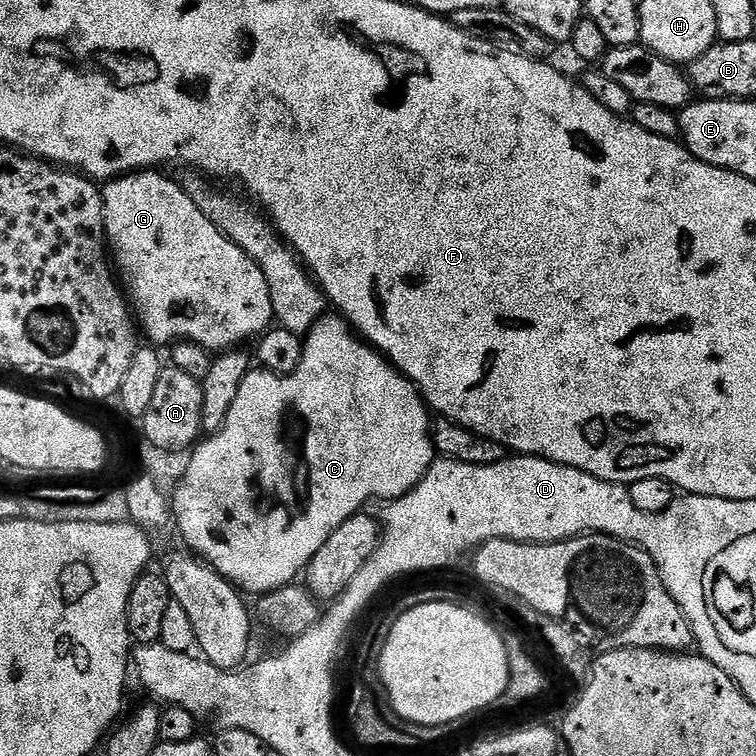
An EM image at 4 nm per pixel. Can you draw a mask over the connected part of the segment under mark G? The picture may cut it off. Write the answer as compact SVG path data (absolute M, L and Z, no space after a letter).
M160 170L129 172L127 176L118 176L114 180L107 181L102 188L104 193L104 239L110 249L110 256L114 261L115 271L118 273L119 283L126 293L126 299L135 319L138 321L139 331L143 335L145 332L153 340L149 341L156 346L161 346L160 344L171 346L181 340L189 340L208 349L209 353L212 354L219 354L235 349L237 346L244 346L247 340L253 339L252 341L255 341L274 324L270 288L266 286L266 274L262 274L262 270L254 262L254 258L250 258L241 248L234 246L234 242L230 242L230 238L226 238L226 234L222 234L222 230L218 230L218 226L214 226L214 222L210 222L210 218L206 218L206 214L202 214L202 210L194 203L191 194L188 193L187 187L180 185L179 188L170 177L163 176L162 173L163 171Z

